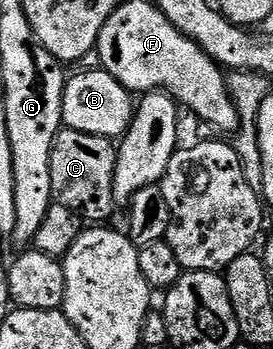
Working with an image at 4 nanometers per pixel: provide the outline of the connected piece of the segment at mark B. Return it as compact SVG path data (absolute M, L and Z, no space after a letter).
M80 71L64 84L62 121L64 127L78 133L90 133L103 139L119 140L128 132L134 114L133 96L109 71Z

